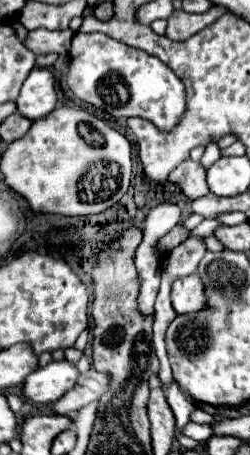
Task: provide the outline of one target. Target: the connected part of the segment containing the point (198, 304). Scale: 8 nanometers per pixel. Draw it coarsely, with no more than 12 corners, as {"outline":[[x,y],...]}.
{"outline":[[197,274],[175,280],[177,314],[207,308],[207,294]]}

